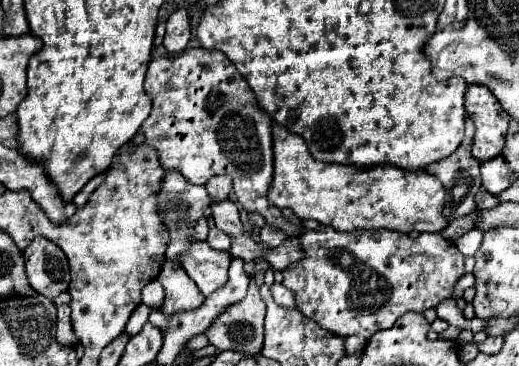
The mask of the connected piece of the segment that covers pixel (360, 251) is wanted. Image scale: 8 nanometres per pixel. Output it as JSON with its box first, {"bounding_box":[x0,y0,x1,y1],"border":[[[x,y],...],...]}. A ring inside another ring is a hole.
{"bounding_box":[283,226,465,340],"border":[[[321,226],[319,232],[309,230],[307,234],[303,234],[301,236],[301,242],[303,242],[305,258],[283,272],[283,284],[295,292],[297,308],[307,318],[313,318],[321,328],[331,330],[333,334],[341,334],[341,336],[361,336],[361,338],[367,340],[375,332],[389,330],[395,324],[395,320],[401,318],[409,310],[413,310],[413,312],[425,312],[427,308],[437,308],[439,302],[443,302],[447,298],[453,298],[453,288],[455,288],[457,280],[465,274],[465,256],[451,242],[447,242],[441,234],[419,234],[417,238],[411,238],[409,234],[399,234],[399,232],[393,232],[393,230],[357,230],[355,234],[339,234],[337,230],[331,230],[331,228],[323,228]]]}

